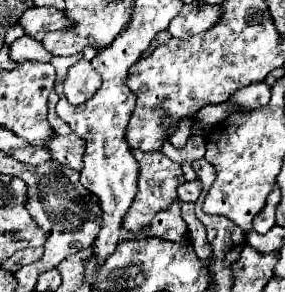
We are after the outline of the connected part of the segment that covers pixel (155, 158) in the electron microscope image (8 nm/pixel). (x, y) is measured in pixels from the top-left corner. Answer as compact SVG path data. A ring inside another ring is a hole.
M133 150L133 156L139 162L139 192L137 198L133 200L131 208L127 210L125 218L123 218L123 228L129 232L141 232L149 226L151 218L161 212L167 210L173 200L177 200L177 186L183 182L183 170L181 164L169 160L163 152L141 152L141 150Z

